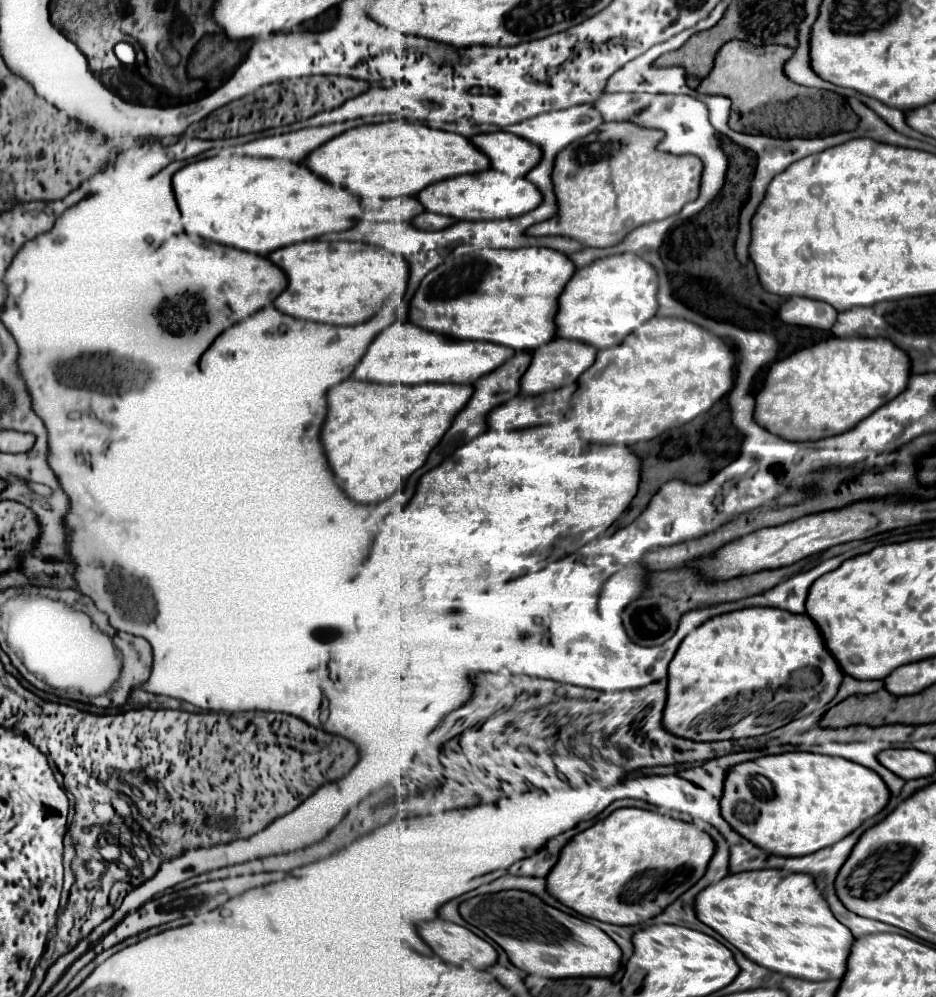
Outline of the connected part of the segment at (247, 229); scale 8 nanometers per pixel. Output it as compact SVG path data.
M230 156L230 158L206 158L192 162L178 170L172 178L176 192L176 202L184 218L184 230L188 234L198 234L212 242L232 246L238 250L268 256L272 250L320 238L322 234L342 232L358 224L362 216L360 198L340 186L334 186L304 164L286 162L278 158L250 158L250 156Z

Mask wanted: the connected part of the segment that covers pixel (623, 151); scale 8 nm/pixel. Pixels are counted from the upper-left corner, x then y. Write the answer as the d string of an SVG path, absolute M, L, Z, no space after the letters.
M604 122L586 138L580 138L568 148L564 148L556 156L556 164L552 172L552 182L554 182L554 192L558 198L560 212L550 220L534 224L528 230L528 234L532 236L558 234L558 236L574 238L592 248L606 248L620 244L628 236L628 232L636 230L646 222L664 220L668 216L678 214L686 202L698 198L704 166L698 156L692 154L676 156L670 152L656 150L662 138L664 132L656 128L638 126L634 122Z

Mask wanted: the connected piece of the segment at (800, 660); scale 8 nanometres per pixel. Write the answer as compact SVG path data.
M776 608L728 612L710 618L680 642L668 666L668 696L662 724L674 736L694 742L762 736L826 706L836 696L842 678L844 674L840 674L836 660L822 646L816 624L806 614L798 616Z

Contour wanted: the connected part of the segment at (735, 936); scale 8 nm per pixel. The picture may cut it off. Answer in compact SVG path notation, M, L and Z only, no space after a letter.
M782 870L730 874L728 878L704 888L696 896L696 914L742 954L748 954L748 958L768 966L770 970L812 980L840 980L846 974L846 960L854 936L834 918L828 902L822 898L810 874L788 874Z

